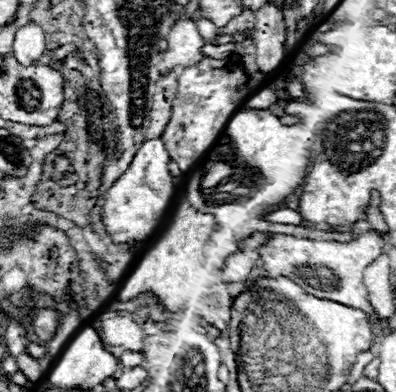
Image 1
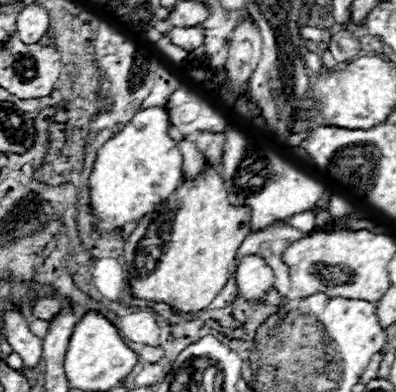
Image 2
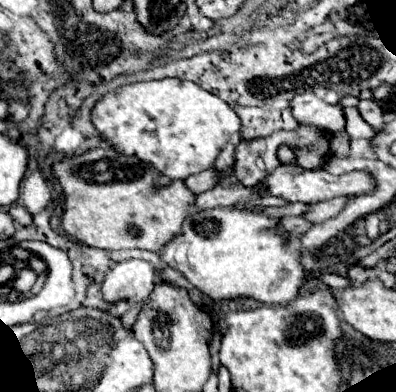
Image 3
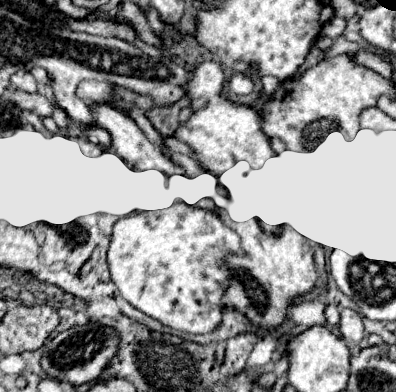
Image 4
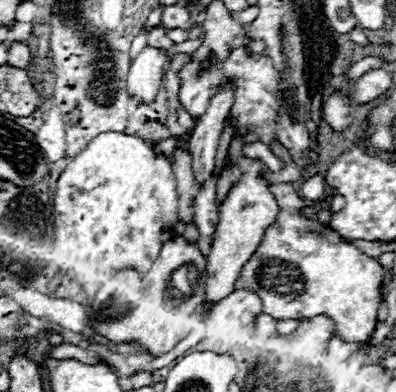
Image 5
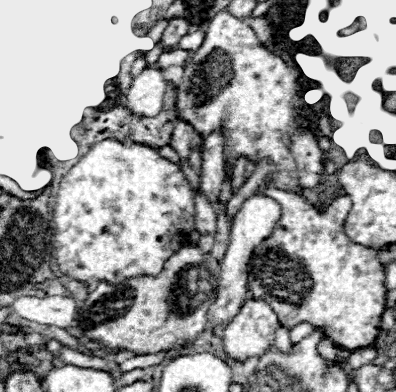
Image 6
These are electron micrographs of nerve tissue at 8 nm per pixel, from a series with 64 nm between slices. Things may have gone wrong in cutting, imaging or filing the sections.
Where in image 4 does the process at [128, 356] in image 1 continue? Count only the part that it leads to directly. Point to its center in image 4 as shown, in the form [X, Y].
[333, 315]

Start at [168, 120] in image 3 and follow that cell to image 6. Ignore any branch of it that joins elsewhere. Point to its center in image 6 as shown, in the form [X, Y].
[122, 211]

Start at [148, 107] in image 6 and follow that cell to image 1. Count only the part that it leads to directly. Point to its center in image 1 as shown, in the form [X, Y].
[186, 44]

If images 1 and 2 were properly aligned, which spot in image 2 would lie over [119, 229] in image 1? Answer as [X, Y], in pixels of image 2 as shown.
[116, 201]

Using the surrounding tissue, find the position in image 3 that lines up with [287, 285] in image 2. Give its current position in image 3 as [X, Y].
[143, 308]

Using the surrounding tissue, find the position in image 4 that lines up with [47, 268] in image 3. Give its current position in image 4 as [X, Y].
[349, 261]

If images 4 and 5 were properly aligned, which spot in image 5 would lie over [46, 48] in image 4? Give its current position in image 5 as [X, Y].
[277, 0]

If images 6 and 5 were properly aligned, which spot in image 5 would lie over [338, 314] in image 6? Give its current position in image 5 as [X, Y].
[334, 310]

